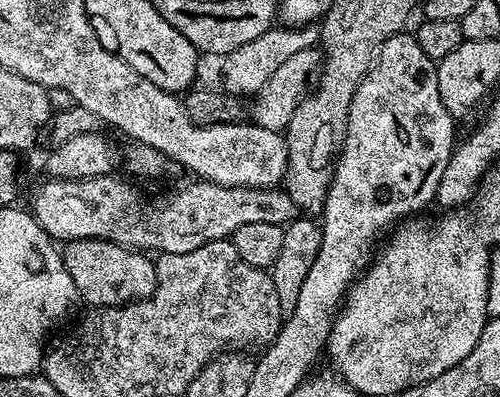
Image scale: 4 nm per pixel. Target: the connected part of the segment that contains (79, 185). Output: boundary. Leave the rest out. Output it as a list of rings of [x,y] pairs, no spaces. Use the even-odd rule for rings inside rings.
[[[112,174],[84,180],[47,178],[36,190],[29,211],[56,242],[92,238],[111,240],[114,244],[150,250],[155,254],[189,254],[189,250],[197,250],[197,246],[228,239],[241,226],[249,226],[249,222],[286,226],[300,215],[293,198],[279,186],[242,188],[196,179],[195,184],[185,185],[168,200],[151,201],[146,200],[133,185],[118,180],[117,176]]]

